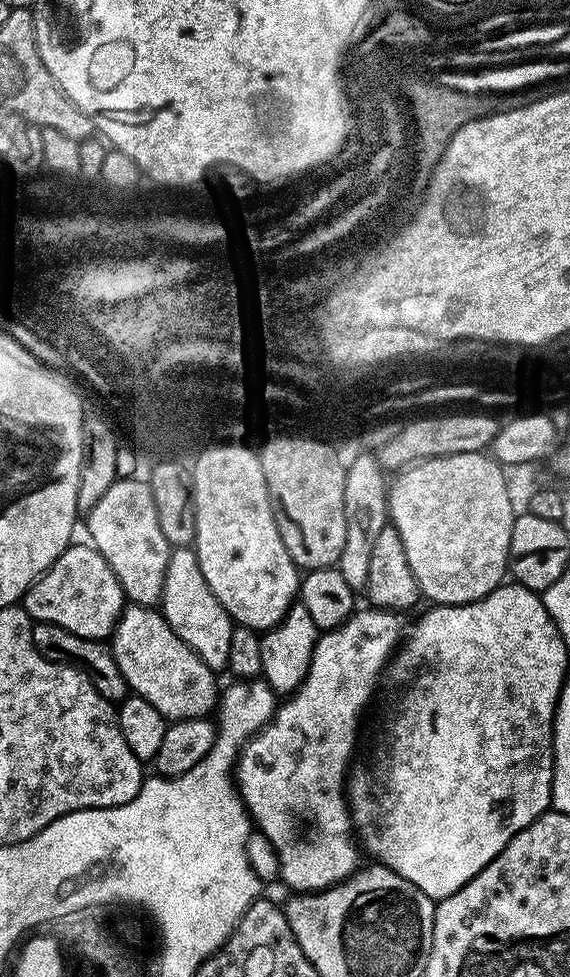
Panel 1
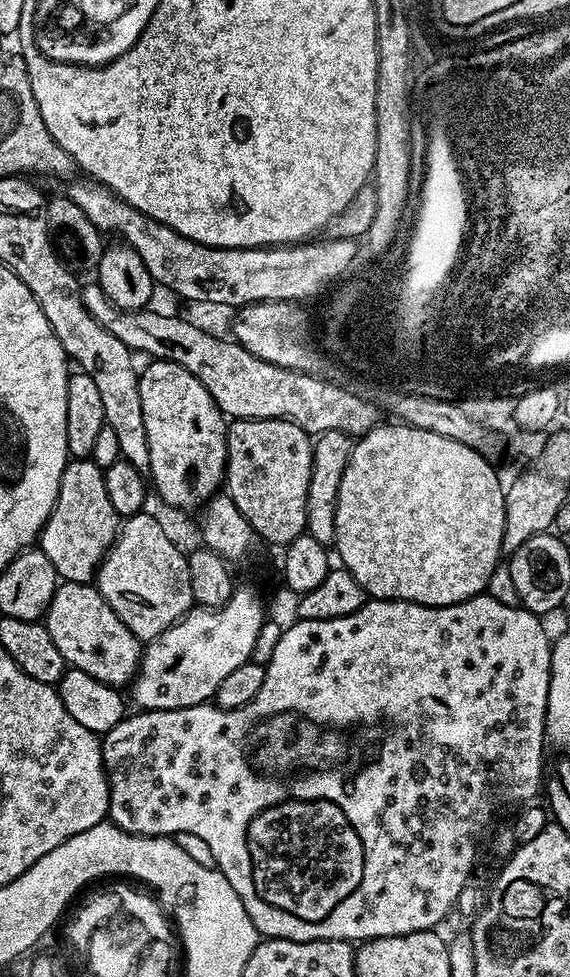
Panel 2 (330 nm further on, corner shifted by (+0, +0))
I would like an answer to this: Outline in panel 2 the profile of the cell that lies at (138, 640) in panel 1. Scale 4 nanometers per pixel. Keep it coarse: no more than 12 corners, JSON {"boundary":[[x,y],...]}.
{"boundary":[[59,583],[44,625],[65,663],[120,688],[142,642],[95,585]]}

